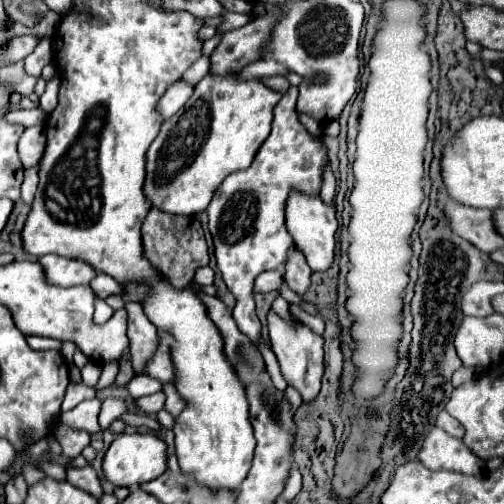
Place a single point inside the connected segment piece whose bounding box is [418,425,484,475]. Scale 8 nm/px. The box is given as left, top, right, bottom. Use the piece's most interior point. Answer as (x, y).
(439, 451)

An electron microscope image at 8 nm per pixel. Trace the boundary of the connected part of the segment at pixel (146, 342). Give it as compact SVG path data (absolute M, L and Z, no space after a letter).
M128 303L126 311L128 311L128 339L132 349L132 365L136 373L142 373L144 363L152 357L158 345L156 327L148 321L140 303Z

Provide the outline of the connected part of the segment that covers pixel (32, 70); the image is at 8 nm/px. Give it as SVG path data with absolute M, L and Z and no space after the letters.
M41 37L36 49L25 58L25 72L30 76L40 77L43 67L52 61L54 51L53 40Z

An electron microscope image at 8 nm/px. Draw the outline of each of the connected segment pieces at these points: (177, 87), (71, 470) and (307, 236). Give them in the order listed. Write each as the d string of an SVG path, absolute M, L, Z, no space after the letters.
M182 81L172 83L172 85L166 89L166 93L164 93L162 101L160 101L160 113L164 115L164 119L172 117L172 115L186 103L186 99L188 99L190 95L192 95L192 87L190 87L188 83L182 83Z
M66 463L64 465L66 467L66 479L72 483L72 485L76 485L76 487L80 487L80 489L84 489L84 491L88 491L90 495L94 495L96 499L100 499L102 497L102 487L100 487L100 479L98 479L98 475L96 475L96 471L90 467L90 465L86 465L86 467L72 467L70 463Z
M292 189L286 201L286 229L294 239L294 247L304 255L308 267L312 271L326 271L334 261L336 247L336 215L334 207L326 205L320 195L306 195L298 189Z

